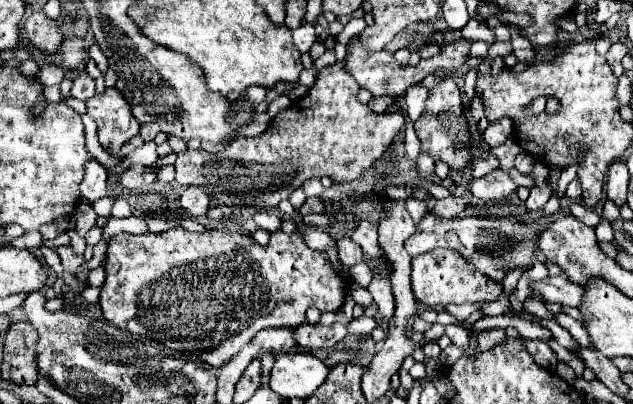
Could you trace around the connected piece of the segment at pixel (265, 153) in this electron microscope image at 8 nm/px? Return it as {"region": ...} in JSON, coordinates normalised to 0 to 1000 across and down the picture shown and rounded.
{"region":[[[542,156],[510,166],[498,210],[431,290],[425,319],[409,339],[371,344],[346,379],[292,369],[280,384],[280,448],[292,463],[311,458],[333,483],[340,507],[359,512],[438,512],[491,438],[520,433],[529,453],[551,453],[573,433],[624,349],[637,314],[630,275],[596,285],[567,255],[567,205]]]}

